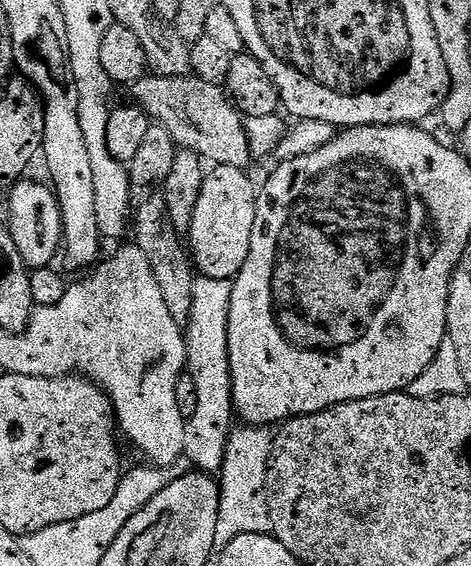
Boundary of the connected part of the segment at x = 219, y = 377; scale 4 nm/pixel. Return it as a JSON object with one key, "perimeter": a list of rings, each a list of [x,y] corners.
{"perimeter":[[[197,277],[194,284],[191,317],[185,329],[187,369],[197,387],[198,407],[184,423],[185,445],[183,457],[197,471],[219,473],[225,460],[225,446],[234,426],[232,375],[229,362],[229,310],[233,296],[232,280]]]}

